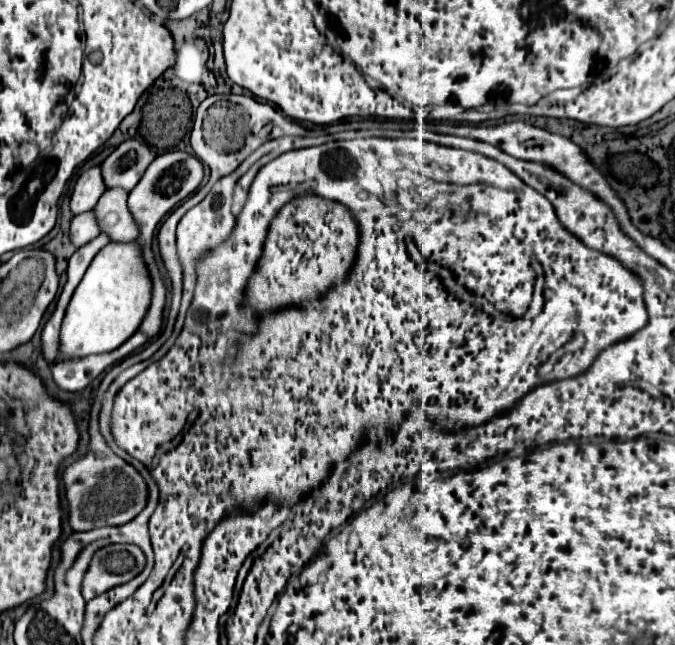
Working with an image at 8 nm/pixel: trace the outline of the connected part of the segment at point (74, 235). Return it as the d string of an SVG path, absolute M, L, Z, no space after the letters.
M88 211L88 213L82 213L82 215L76 215L72 219L72 225L70 225L70 241L74 247L82 247L86 243L90 243L94 237L98 237L100 231L98 231L98 225L96 225L96 219L94 219L94 213Z

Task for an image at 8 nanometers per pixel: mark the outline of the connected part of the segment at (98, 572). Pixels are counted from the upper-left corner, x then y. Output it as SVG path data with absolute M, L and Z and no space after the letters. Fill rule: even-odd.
M106 545L98 549L82 579L82 597L86 601L96 595L128 583L144 567L144 555L136 545Z

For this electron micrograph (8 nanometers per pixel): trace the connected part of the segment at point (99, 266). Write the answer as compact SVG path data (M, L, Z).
M108 243L90 263L84 279L76 287L72 301L66 309L60 345L56 361L82 359L88 355L110 353L120 347L142 323L150 305L152 283L148 269L140 257L138 245L132 243Z

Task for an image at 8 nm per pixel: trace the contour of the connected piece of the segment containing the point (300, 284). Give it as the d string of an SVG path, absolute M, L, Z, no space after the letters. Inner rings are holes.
M312 195L288 203L272 221L264 255L248 283L248 305L256 311L270 311L292 301L324 297L332 285L342 281L356 245L356 223L340 203Z

